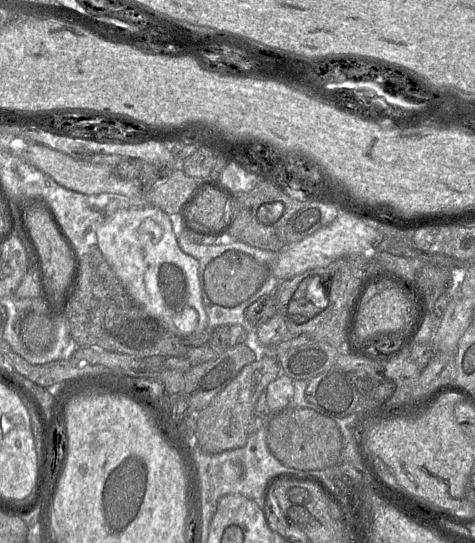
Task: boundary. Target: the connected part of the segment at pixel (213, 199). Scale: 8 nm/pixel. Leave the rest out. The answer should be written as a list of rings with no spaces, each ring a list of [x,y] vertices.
[[[204,186],[186,210],[186,216],[195,227],[219,231],[229,219],[230,204],[225,195],[212,187]]]

